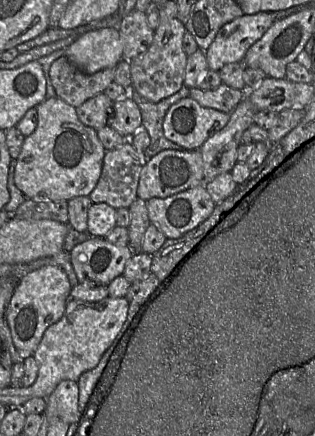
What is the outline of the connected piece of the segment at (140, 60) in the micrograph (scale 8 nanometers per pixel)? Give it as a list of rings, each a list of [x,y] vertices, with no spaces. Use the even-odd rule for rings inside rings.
[[[159,6],[159,24],[154,31],[153,41],[144,53],[129,60],[131,86],[145,99],[159,102],[184,86],[187,55],[183,51],[182,40],[186,28],[177,17],[168,15],[162,6]]]

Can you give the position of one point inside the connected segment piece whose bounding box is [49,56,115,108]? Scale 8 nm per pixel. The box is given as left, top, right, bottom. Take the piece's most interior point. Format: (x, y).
(73, 86)

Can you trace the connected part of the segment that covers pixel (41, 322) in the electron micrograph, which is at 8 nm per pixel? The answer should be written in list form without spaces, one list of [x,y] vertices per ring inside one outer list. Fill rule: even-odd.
[[[46,265],[29,272],[18,282],[7,309],[7,323],[14,345],[23,359],[33,356],[45,330],[64,314],[72,286],[58,266]]]

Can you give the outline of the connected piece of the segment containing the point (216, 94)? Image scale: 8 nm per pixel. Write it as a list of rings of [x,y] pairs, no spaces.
[[[224,83],[214,90],[190,88],[190,96],[201,106],[230,113],[246,97],[243,90],[232,88]]]

